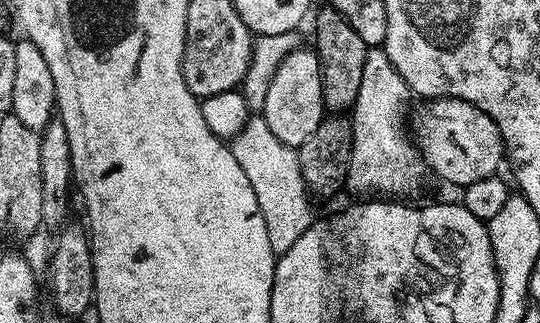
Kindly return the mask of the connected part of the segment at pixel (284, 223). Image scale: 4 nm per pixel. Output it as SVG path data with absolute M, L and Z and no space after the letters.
M249 115L246 126L238 130L238 134L230 142L234 158L238 158L238 166L246 173L250 187L258 197L258 210L262 210L262 218L266 221L266 234L270 237L270 246L279 254L290 250L302 234L313 222L313 201L304 185L302 170L298 166L297 149L278 142L270 126L266 126L263 115Z

